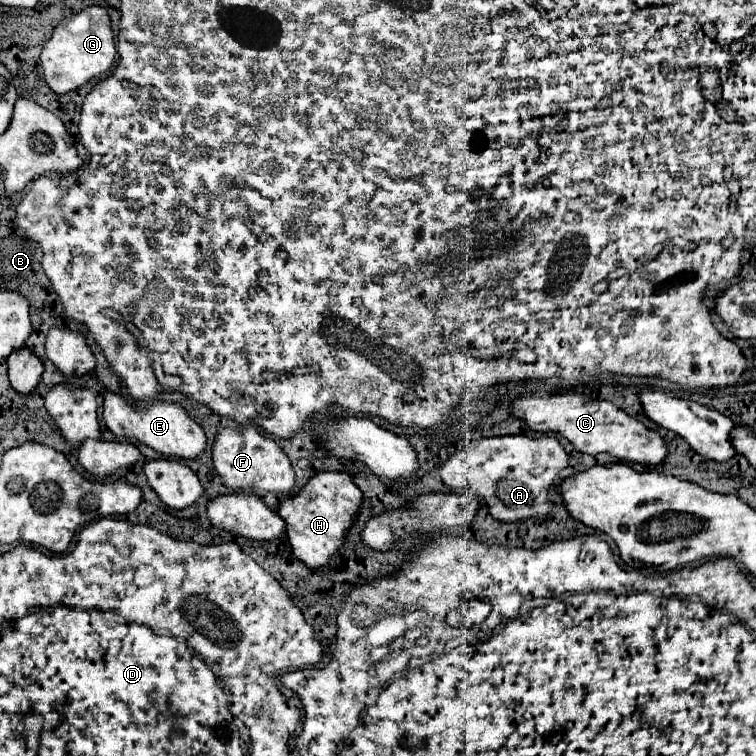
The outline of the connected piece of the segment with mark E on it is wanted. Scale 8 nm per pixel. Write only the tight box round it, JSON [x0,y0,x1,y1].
[103,391,207,459]

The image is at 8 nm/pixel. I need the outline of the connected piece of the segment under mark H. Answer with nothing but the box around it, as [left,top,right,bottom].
[277,471,363,567]

